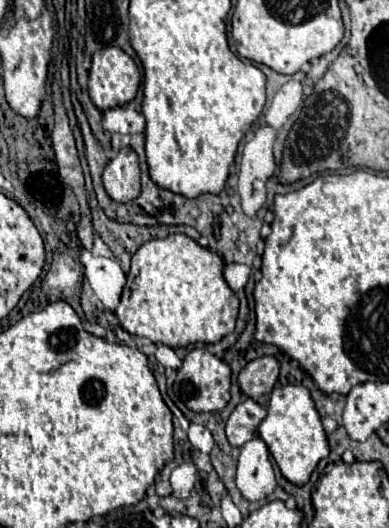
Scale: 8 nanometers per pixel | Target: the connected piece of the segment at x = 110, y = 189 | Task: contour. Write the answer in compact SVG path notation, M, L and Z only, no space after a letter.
M129 146L121 148L119 154L109 160L109 164L103 170L103 186L115 202L131 202L141 192L141 172L139 172L139 160L135 150Z

